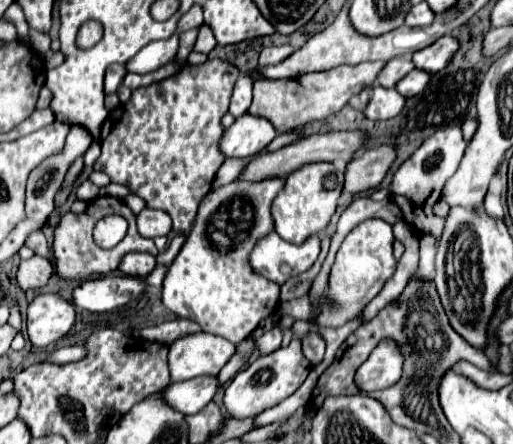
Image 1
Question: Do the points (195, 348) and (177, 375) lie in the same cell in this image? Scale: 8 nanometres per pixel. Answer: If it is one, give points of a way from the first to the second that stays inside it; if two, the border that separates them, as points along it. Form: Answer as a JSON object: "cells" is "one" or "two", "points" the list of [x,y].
{"cells":"one","points":[[182,360]]}

